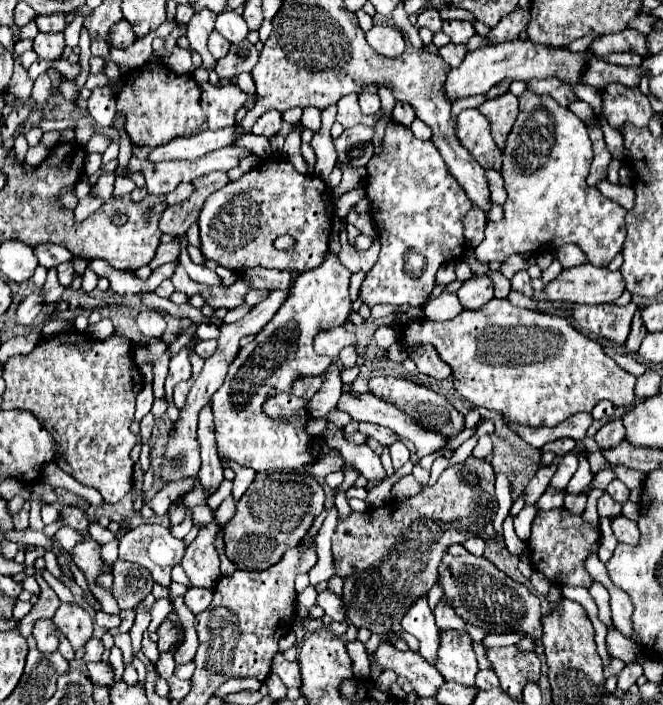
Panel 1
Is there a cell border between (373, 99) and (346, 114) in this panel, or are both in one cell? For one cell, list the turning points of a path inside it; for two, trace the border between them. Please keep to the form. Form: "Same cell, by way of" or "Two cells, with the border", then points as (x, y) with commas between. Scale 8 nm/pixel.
Two cells, with the border (358, 93), (359, 106), (361, 107), (361, 112), (363, 114), (373, 115), (381, 109)

